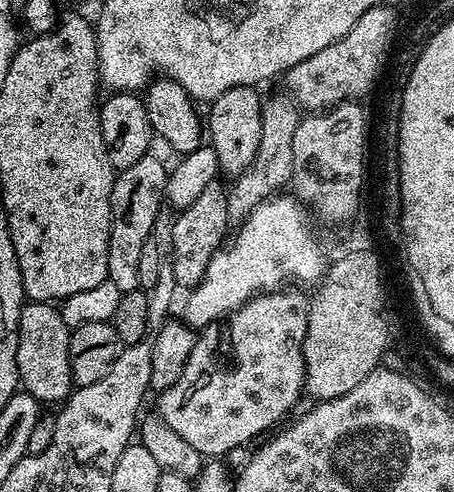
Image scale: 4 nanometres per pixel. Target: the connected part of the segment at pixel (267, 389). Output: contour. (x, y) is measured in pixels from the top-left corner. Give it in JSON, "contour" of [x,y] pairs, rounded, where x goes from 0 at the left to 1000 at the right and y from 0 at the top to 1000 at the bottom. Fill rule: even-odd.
{"contour":[[[637,581],[626,589],[579,593],[515,630],[493,650],[441,669],[421,711],[421,728],[412,728],[412,744],[403,744],[403,760],[394,760],[394,776],[344,807],[344,843],[368,866],[377,866],[381,882],[394,882],[407,896],[421,898],[421,907],[430,907],[430,915],[438,915],[445,927],[487,931],[493,919],[564,886],[581,888],[621,860],[617,854],[652,825],[663,795],[670,789],[674,795],[676,750],[667,728],[667,687],[676,687],[683,604],[652,589],[663,591]]]}

